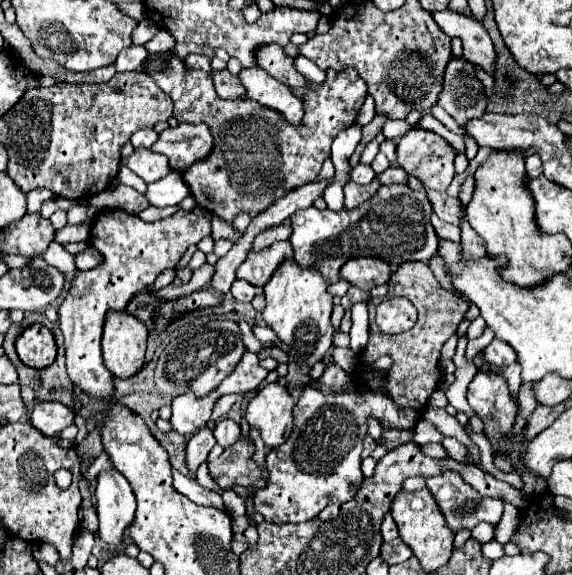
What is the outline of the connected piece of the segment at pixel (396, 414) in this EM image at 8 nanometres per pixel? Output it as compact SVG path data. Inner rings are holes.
M305 387L295 409L295 425L289 435L289 439L279 445L277 449L271 449L267 453L267 469L269 469L269 483L265 489L255 491L253 505L255 511L265 517L265 521L271 523L303 523L311 517L317 517L329 503L345 503L351 501L357 489L363 481L361 471L361 451L363 451L363 439L367 435L367 419L375 417L381 427L393 425L395 429L409 429L409 425L415 425L419 417L413 417L413 409L409 413L401 413L385 393L373 393L373 389L353 389L349 393L319 393L315 387Z

